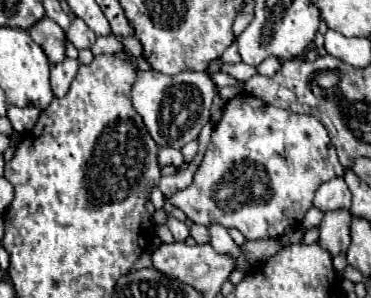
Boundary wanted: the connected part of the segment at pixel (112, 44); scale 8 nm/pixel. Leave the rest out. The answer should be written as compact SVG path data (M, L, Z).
M108 34L108 36L100 36L90 50L92 50L94 56L98 56L98 54L118 54L118 52L124 52L124 46L122 46L118 36Z

